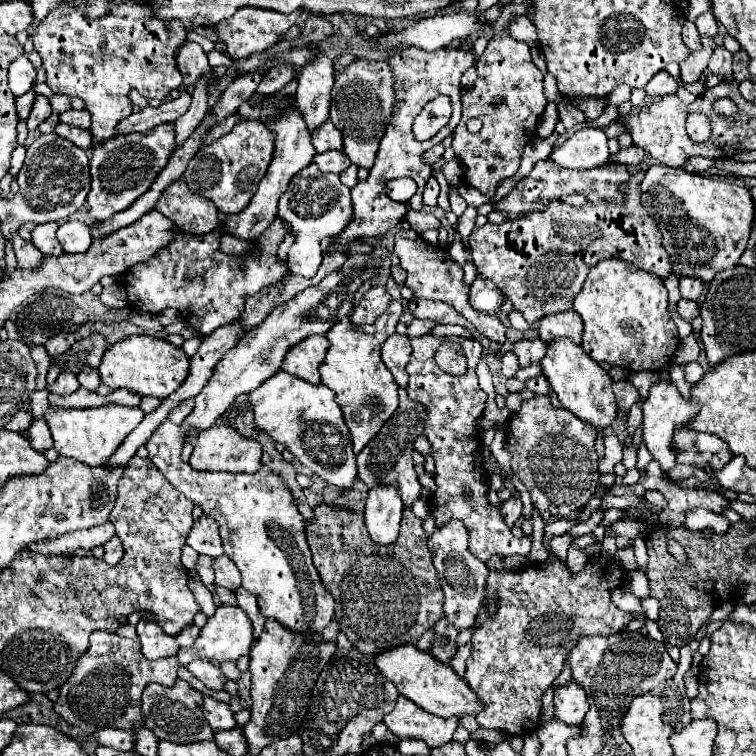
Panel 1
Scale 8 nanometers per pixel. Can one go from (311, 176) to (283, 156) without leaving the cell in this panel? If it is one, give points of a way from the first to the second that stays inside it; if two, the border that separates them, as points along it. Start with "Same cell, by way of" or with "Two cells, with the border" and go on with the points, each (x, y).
Two cells, with the border (277, 220), (277, 206), (280, 197), (286, 192), (294, 175), (297, 175), (298, 171), (301, 171), (313, 162)

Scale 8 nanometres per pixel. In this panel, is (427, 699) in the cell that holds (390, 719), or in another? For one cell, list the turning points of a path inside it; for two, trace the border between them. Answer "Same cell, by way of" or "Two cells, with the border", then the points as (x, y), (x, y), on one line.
Two cells, with the border (399, 694), (411, 699), (418, 707), (421, 707), (428, 713), (433, 713), (444, 719), (459, 718)

